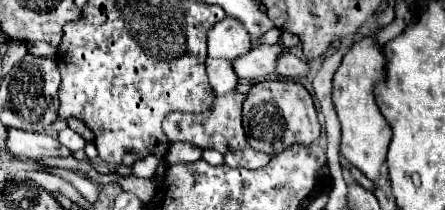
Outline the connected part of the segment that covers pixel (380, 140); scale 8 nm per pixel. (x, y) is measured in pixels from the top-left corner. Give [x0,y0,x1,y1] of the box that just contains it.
[334,36,392,182]

